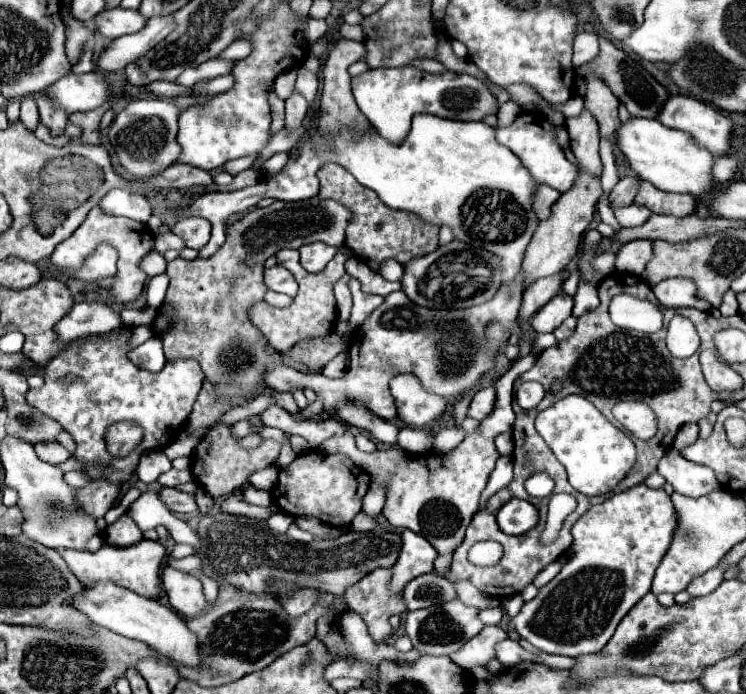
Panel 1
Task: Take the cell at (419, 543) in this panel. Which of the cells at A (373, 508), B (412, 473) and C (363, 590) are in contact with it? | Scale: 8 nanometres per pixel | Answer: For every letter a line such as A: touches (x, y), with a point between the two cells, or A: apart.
A: apart
B: touches (423, 536)
C: touches (391, 583)

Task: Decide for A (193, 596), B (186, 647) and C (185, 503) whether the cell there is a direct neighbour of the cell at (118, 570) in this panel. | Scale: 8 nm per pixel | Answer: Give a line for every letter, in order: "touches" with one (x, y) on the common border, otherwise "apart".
A: touches (160, 577)
B: touches (119, 585)
C: apart

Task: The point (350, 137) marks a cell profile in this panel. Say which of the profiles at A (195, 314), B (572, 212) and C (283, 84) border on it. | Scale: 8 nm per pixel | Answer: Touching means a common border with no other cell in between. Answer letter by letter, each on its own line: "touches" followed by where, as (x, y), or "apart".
A: touches (218, 248)
B: touches (527, 245)
C: apart

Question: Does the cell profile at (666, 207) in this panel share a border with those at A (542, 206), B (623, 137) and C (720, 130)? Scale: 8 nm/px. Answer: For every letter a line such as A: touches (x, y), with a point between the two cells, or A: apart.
A: apart
B: touches (669, 191)
C: apart

